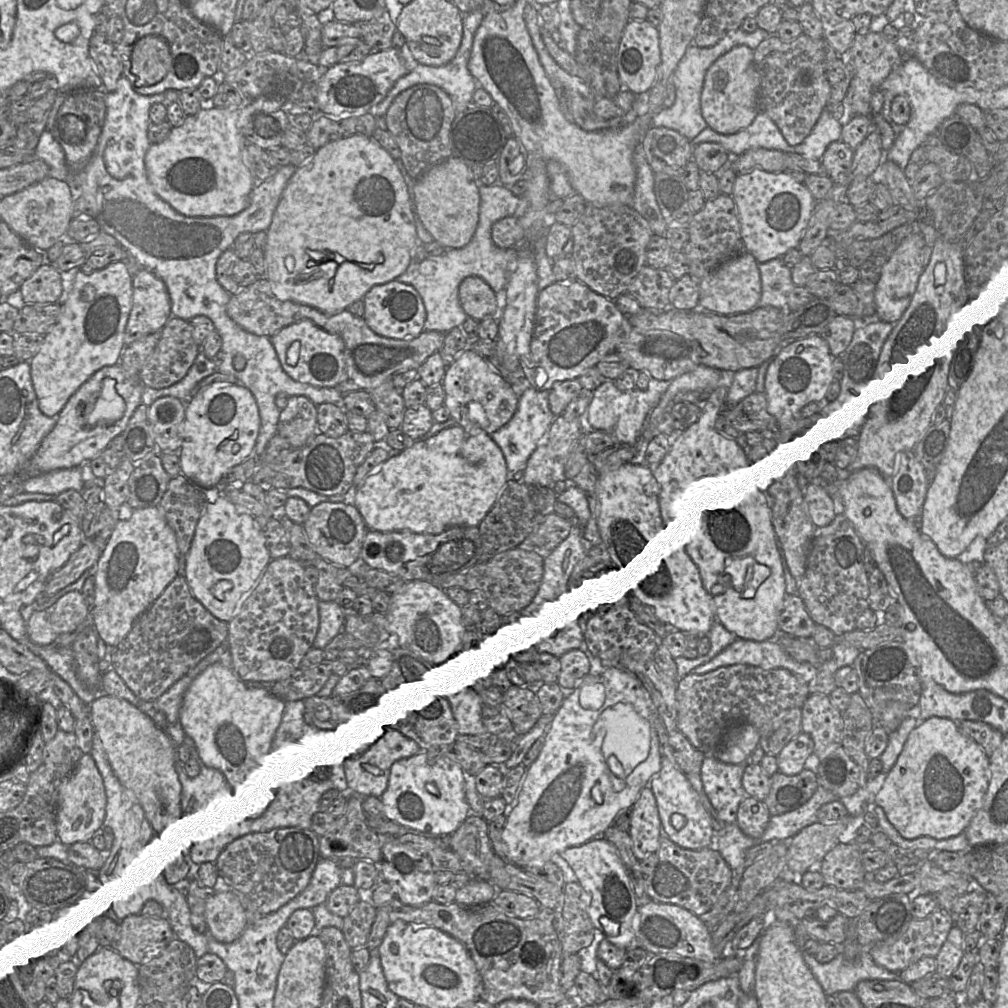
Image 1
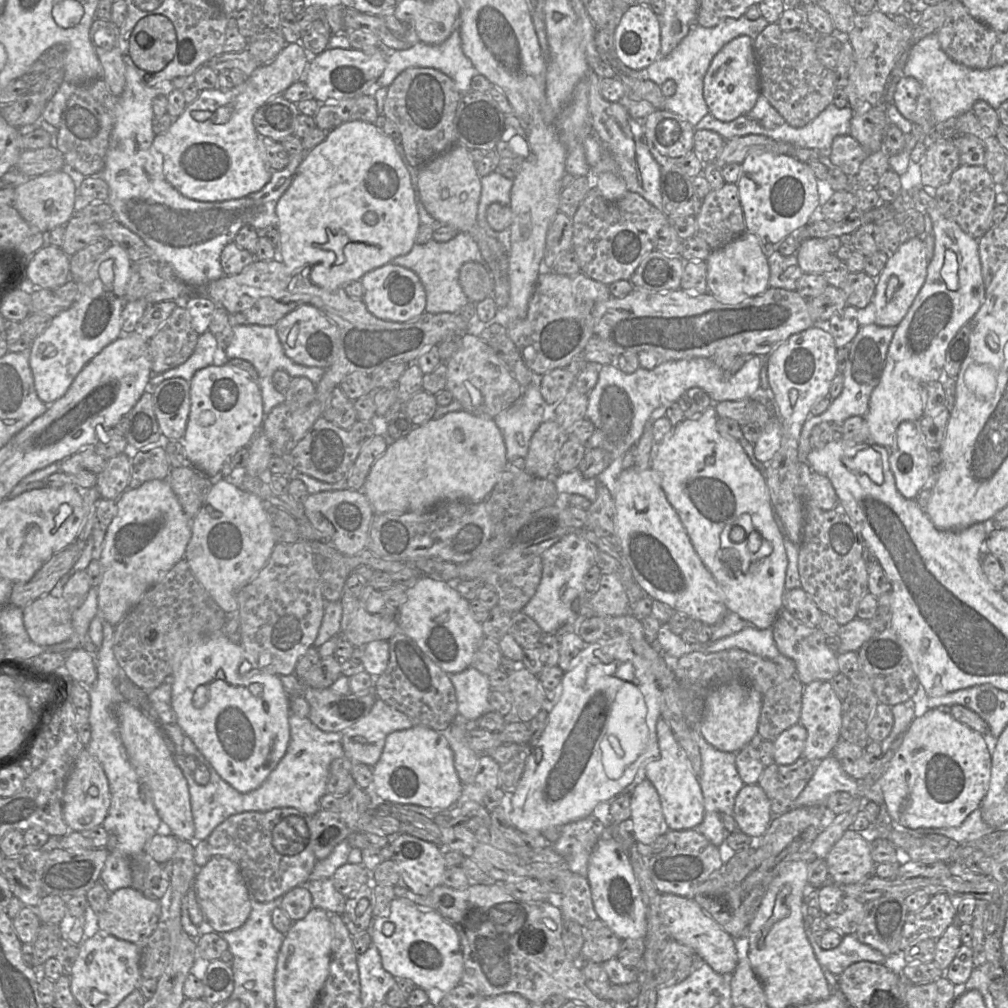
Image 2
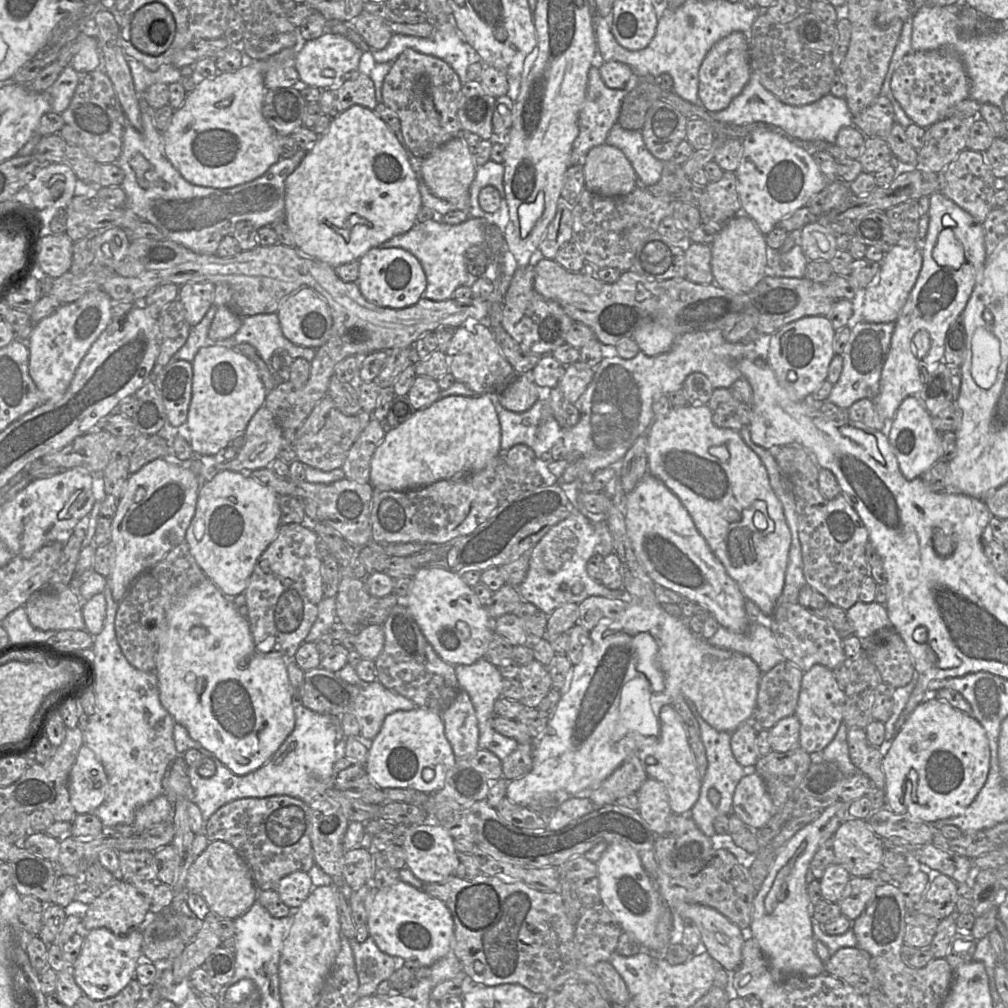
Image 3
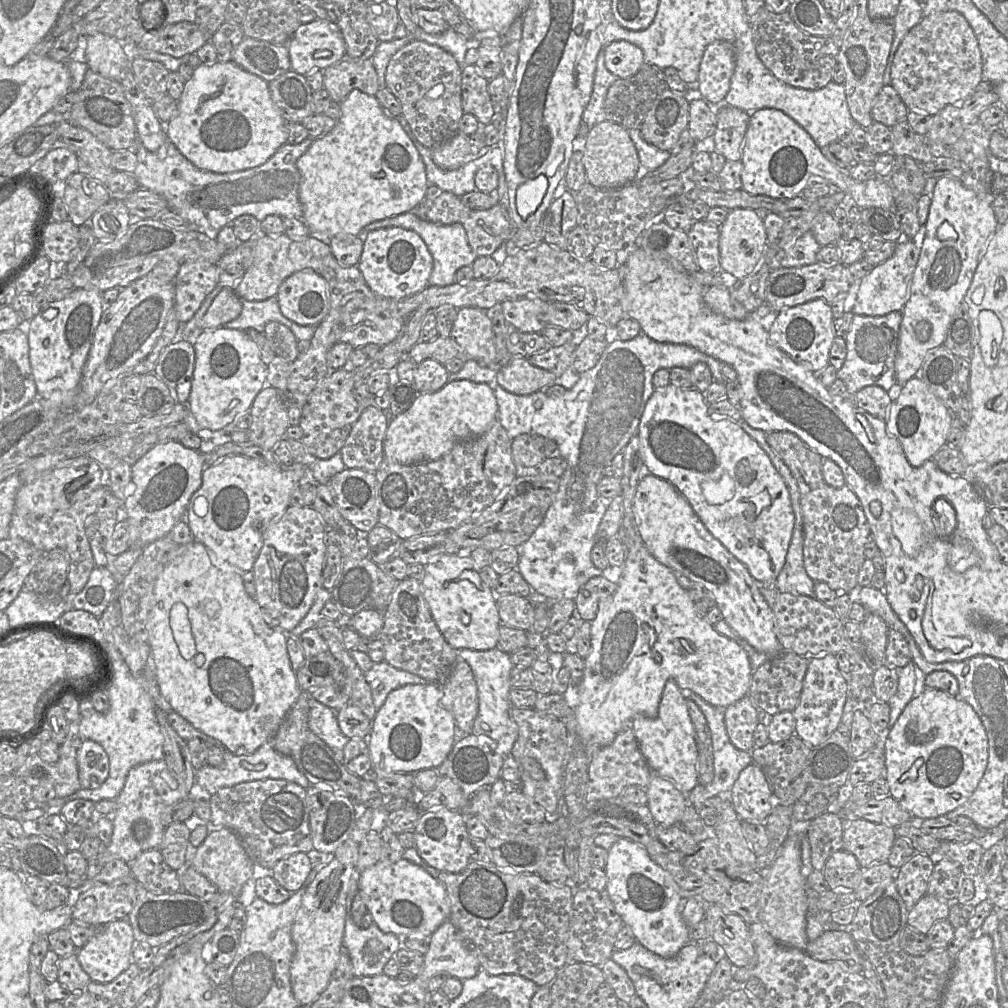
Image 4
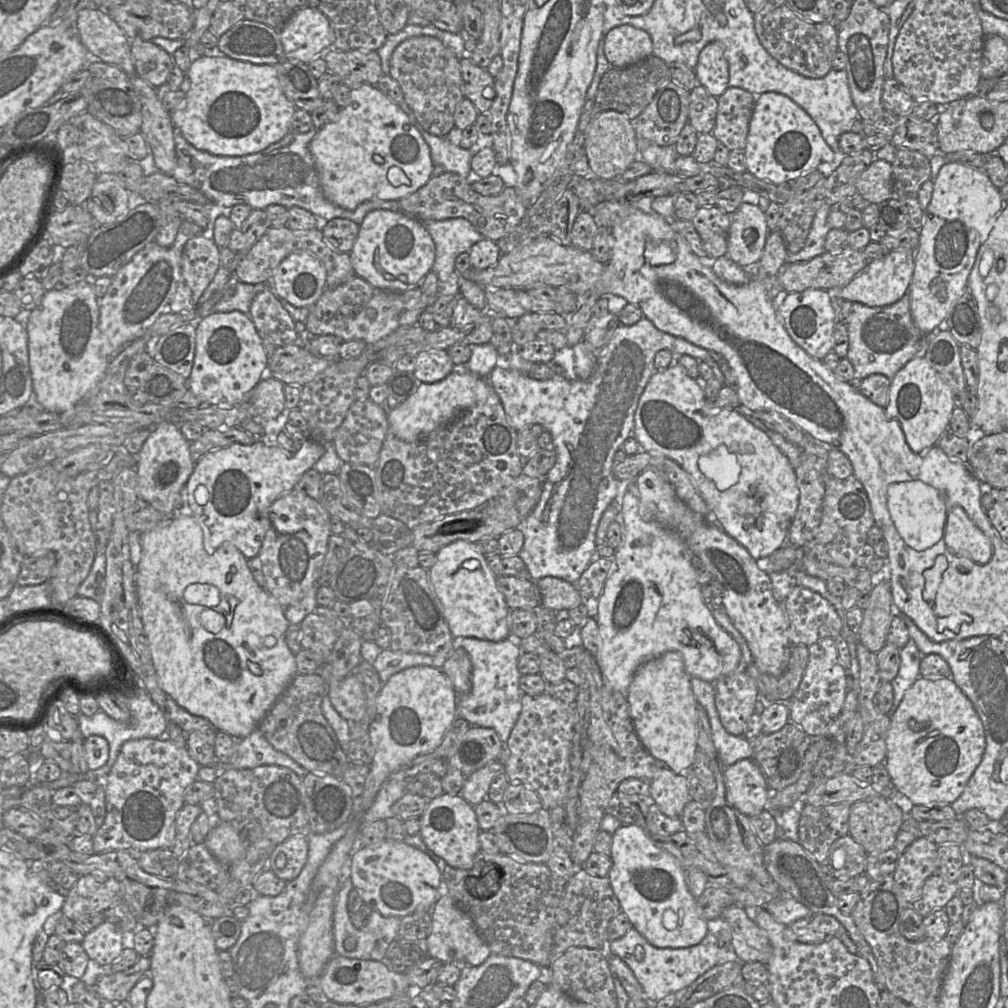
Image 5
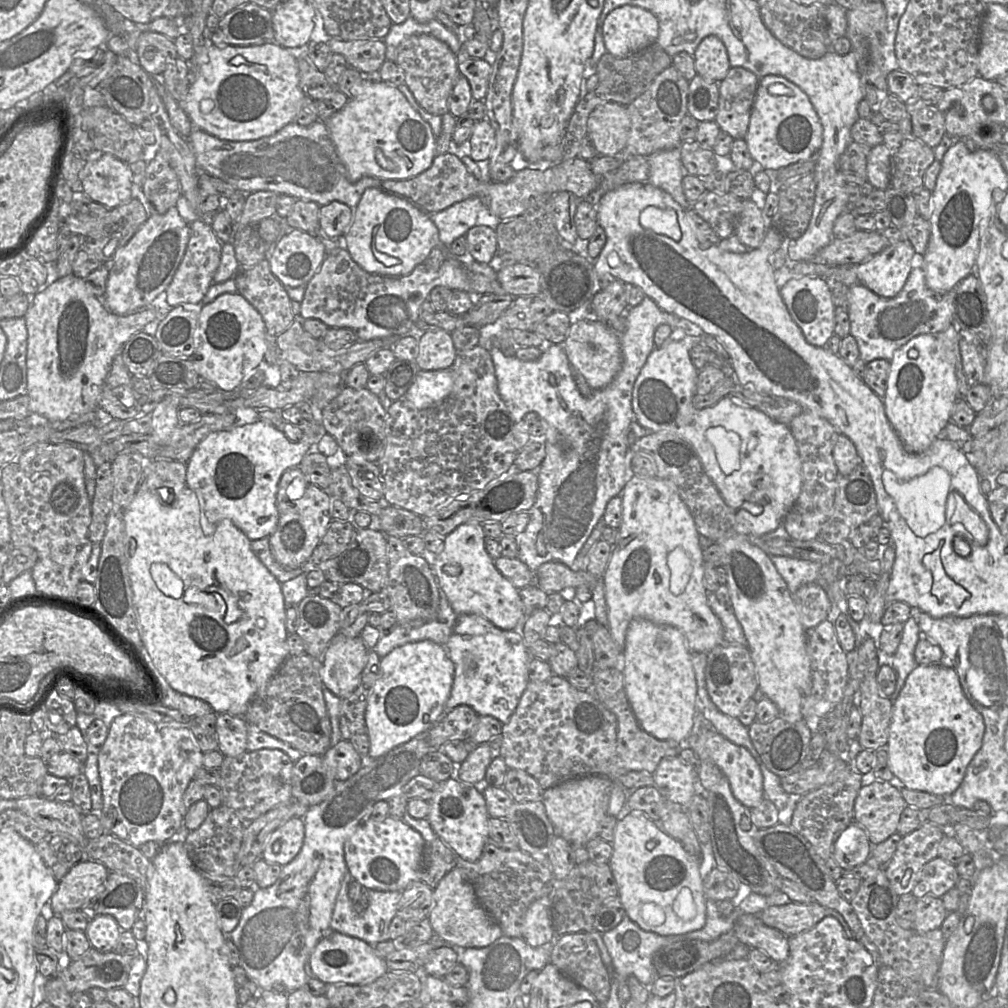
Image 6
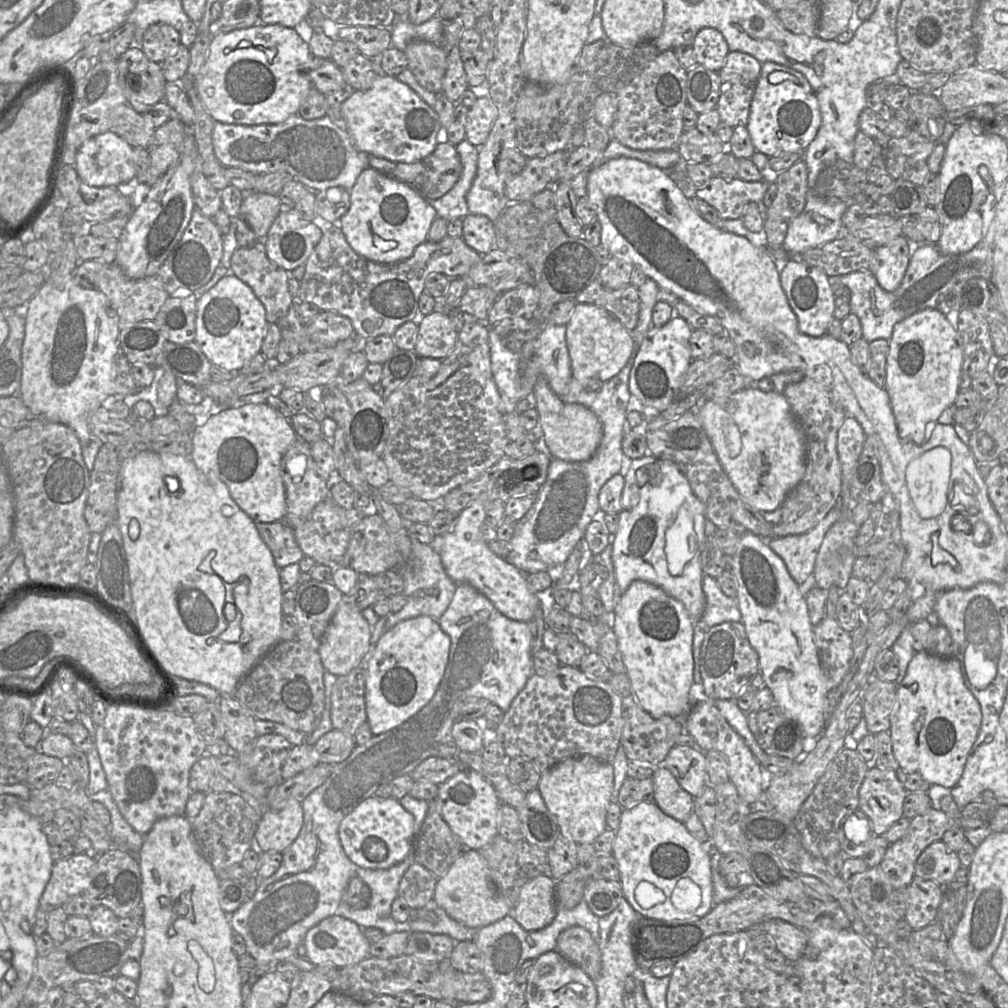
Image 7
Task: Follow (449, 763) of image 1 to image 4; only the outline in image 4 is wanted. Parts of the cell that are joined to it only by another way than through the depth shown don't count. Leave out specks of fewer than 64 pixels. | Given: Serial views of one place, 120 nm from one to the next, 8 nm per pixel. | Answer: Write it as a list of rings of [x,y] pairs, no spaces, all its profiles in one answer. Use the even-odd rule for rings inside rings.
[[[438,683],[407,684],[393,690],[371,720],[368,734],[368,755],[372,771],[377,775],[414,774],[439,768],[451,753],[458,731],[452,713],[442,703]]]

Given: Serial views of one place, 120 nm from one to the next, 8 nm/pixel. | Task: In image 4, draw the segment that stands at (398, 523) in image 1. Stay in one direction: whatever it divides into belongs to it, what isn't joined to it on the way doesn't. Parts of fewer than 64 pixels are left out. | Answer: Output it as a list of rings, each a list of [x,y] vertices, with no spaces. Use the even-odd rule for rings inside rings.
[[[469,380],[448,381],[440,390],[419,394],[413,404],[388,423],[383,443],[387,460],[412,465],[436,460],[458,442],[483,435],[498,420],[492,386]]]

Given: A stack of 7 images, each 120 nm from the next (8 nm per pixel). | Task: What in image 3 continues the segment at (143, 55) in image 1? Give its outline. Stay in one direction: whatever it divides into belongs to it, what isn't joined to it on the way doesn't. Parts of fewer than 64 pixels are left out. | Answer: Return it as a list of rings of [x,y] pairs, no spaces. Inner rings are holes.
[[[161,3],[144,5],[131,23],[131,42],[142,53],[158,56],[171,46],[176,23],[170,10]]]

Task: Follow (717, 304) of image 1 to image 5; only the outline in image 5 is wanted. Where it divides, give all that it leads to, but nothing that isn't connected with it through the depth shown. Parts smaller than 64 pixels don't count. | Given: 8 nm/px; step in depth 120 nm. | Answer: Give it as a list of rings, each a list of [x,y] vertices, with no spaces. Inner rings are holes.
[[[742,203],[731,215],[727,255],[741,267],[755,267],[769,234],[765,213],[755,204]]]

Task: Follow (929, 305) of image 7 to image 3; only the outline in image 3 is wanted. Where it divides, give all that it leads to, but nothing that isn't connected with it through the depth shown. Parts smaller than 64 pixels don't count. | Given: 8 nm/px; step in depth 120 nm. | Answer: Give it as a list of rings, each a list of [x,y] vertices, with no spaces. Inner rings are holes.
[[[861,321],[851,330],[849,341],[842,354],[843,369],[839,380],[833,384],[830,402],[849,409],[856,401],[864,398],[875,400],[879,394],[880,378],[890,348],[895,323],[869,323]]]

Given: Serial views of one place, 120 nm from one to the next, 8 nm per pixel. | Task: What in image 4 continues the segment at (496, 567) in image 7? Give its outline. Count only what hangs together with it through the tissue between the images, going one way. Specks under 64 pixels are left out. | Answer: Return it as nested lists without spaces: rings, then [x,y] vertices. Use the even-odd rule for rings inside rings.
[[[443,553],[425,565],[421,580],[423,596],[432,618],[446,642],[456,651],[471,649],[486,651],[497,646],[500,619],[493,591],[481,579],[481,570],[471,556]]]

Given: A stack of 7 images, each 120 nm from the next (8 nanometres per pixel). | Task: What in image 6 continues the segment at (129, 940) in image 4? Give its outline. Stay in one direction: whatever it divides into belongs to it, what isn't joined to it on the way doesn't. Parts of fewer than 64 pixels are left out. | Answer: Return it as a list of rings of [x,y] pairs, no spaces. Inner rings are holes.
[[[100,914],[92,919],[86,929],[91,946],[100,952],[114,951],[121,929],[111,915]]]

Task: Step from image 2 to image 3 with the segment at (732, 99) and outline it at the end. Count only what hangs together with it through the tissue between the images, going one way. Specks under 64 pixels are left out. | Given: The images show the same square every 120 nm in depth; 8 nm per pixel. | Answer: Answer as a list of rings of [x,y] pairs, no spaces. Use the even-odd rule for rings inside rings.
[[[732,32],[719,40],[705,56],[699,70],[699,101],[708,112],[727,108],[750,80],[750,44],[743,32]]]

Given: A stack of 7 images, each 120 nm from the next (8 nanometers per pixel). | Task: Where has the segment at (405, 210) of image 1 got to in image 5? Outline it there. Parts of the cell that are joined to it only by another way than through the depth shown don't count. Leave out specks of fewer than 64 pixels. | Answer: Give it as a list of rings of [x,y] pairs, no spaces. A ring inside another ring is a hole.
[[[361,84],[350,91],[347,105],[340,110],[338,120],[323,127],[309,145],[319,173],[324,196],[335,205],[355,210],[362,203],[380,199],[383,201],[399,201],[424,186],[431,178],[434,165],[430,148],[420,131],[410,123],[406,113],[383,94],[375,85]],[[391,167],[401,168],[410,180],[409,184],[393,186],[388,180]]]

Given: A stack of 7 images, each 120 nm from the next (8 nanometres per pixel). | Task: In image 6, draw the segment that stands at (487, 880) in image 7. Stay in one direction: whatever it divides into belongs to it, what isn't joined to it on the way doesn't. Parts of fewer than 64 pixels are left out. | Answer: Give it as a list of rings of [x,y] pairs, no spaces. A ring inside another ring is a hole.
[[[458,866],[447,873],[434,890],[430,923],[436,935],[455,949],[483,948],[500,938],[500,926],[479,903],[472,884],[465,880]]]

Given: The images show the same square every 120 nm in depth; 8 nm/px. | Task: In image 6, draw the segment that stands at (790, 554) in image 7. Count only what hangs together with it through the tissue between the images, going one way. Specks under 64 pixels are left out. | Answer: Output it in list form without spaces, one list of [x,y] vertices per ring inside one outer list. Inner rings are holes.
[[[788,556],[770,558],[792,595],[801,586],[816,583],[819,579],[821,569],[819,563]]]

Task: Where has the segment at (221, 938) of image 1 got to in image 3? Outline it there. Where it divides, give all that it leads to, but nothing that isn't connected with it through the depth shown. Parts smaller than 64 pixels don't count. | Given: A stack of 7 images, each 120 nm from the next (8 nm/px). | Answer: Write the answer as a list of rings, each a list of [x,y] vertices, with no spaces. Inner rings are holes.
[[[215,840],[209,842],[206,849],[195,858],[189,868],[186,889],[188,892],[199,894],[206,901],[210,913],[221,919],[236,920],[244,915],[257,899],[258,889],[255,885],[250,870],[235,848],[227,842]]]

